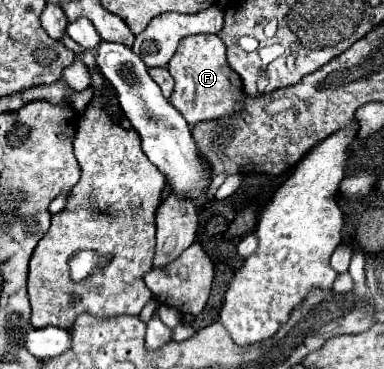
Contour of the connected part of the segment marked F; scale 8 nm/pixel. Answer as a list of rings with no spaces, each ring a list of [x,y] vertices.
[[[190,35],[184,37],[168,63],[168,71],[174,77],[174,93],[170,103],[182,111],[188,125],[198,125],[202,121],[216,121],[222,117],[232,117],[244,111],[244,89],[238,73],[230,69],[226,61],[226,45],[218,35]]]

